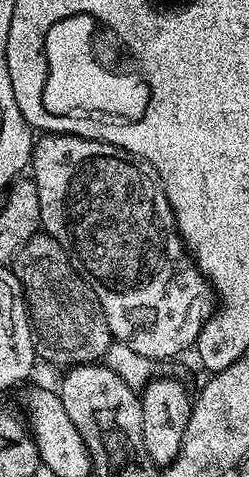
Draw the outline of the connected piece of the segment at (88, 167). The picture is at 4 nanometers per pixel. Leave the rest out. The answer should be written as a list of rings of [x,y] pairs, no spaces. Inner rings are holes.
[[[46,133],[32,146],[30,176],[38,187],[40,223],[43,232],[54,238],[68,252],[68,258],[72,260],[76,272],[84,278],[86,283],[90,283],[94,295],[98,295],[98,303],[102,303],[102,311],[106,315],[106,323],[110,327],[113,338],[119,344],[130,347],[130,351],[138,351],[138,355],[146,355],[157,363],[163,363],[167,357],[176,357],[179,353],[186,352],[187,349],[189,352],[195,346],[204,324],[212,318],[212,311],[218,302],[216,294],[212,292],[212,284],[200,274],[200,269],[196,266],[192,254],[184,246],[180,232],[176,229],[176,216],[166,199],[166,191],[162,187],[158,171],[154,171],[154,167],[150,167],[148,161],[133,159],[124,150],[105,141],[95,141],[89,137],[75,137],[69,133]]]

